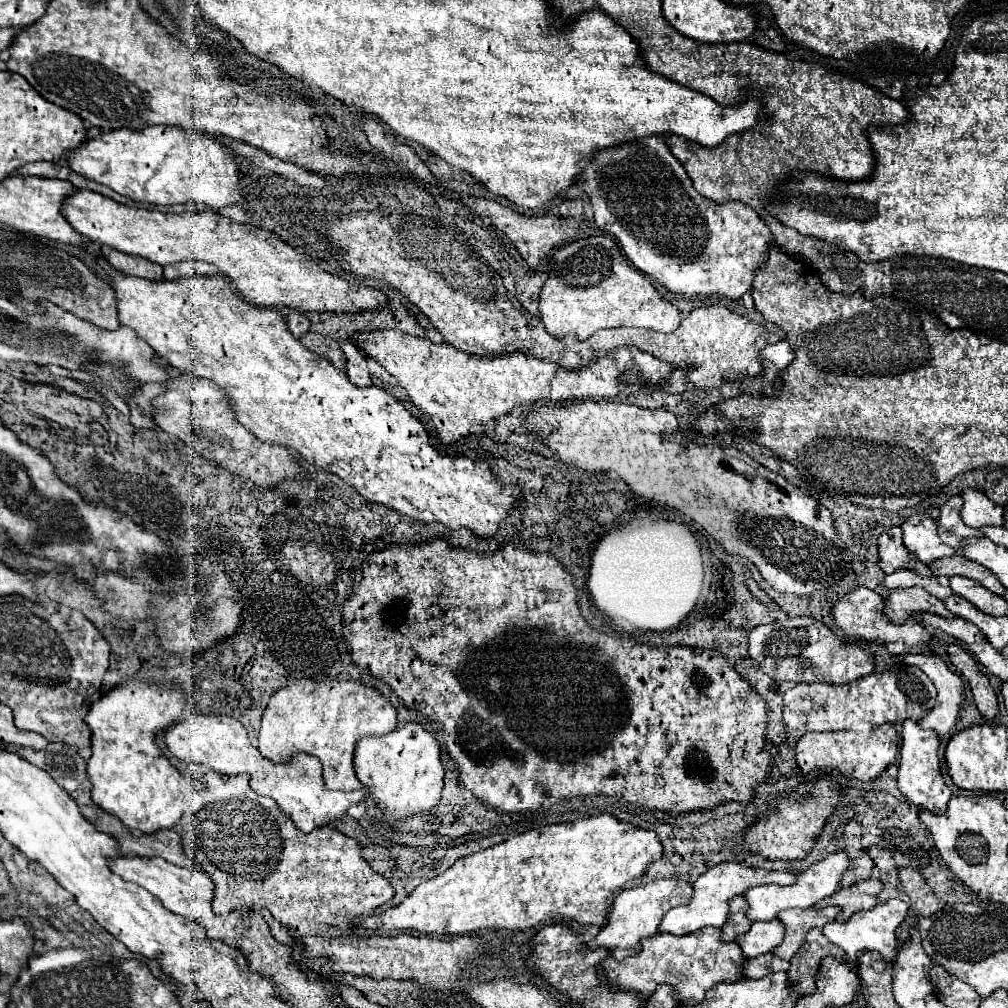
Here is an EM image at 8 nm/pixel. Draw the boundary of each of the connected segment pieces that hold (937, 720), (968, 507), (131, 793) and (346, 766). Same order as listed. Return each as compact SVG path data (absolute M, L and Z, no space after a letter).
M902 655L902 663L920 667L938 689L936 707L920 721L920 727L936 731L938 737L952 735L960 707L966 699L960 675L952 673L936 655Z
M966 489L962 499L962 519L968 527L980 529L984 525L1004 525L1004 507L990 501L982 491Z
M128 681L128 683L112 689L112 703L110 703L110 691L108 691L108 693L102 695L100 701L96 701L96 703L92 705L92 713L88 711L88 715L86 715L86 723L88 723L90 729L92 729L92 757L88 759L88 767L86 767L88 779L90 779L90 783L92 783L92 801L94 801L102 811L106 811L106 813L110 813L110 815L116 815L128 831L138 829L138 831L142 831L142 833L154 833L154 831L158 831L158 829L172 829L172 827L178 823L178 819L182 817L184 810L196 811L196 805L204 805L204 801L214 799L214 797L212 797L212 795L214 795L214 779L222 779L222 777L224 777L223 774L216 773L207 766L192 763L189 763L189 769L180 773L176 767L172 767L172 765L168 763L168 759L160 759L160 749L158 749L158 745L154 743L154 735L156 735L160 729L168 727L170 723L178 721L178 719L182 717L184 709L186 709L186 705L188 705L188 697L184 695L184 691L182 691L178 685L172 687L172 685L164 685L164 683L156 685L156 683L148 683L148 681Z
M300 679L296 683L290 683L276 691L272 695L264 715L262 715L262 727L258 737L258 751L262 757L266 757L272 763L288 763L296 753L314 755L324 765L324 783L328 789L340 789L340 791L354 791L360 789L360 781L354 773L354 747L362 737L368 735L388 735L396 727L396 709L372 687L358 685L354 681L308 681Z

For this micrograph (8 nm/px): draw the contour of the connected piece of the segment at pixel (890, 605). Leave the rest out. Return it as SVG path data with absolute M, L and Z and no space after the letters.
M920 587L890 591L890 599L886 601L886 615L894 623L904 623L906 619L922 615L922 613L936 613L948 619L954 617L940 599L936 599L934 595L930 595L928 591Z

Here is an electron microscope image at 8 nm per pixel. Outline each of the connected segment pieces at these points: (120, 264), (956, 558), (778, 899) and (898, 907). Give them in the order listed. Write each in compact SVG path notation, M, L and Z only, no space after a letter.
M102 245L100 251L116 269L120 269L126 275L144 277L144 279L152 279L152 281L164 279L162 277L162 265L158 265L158 263L152 263L152 261L148 261L144 257L138 257L138 255L128 255L128 253L116 251L108 245Z
M958 553L952 555L952 557L946 557L946 559L938 559L936 563L930 565L930 569L934 571L934 575L946 575L946 577L962 575L962 577L974 579L1000 597L1006 593L1006 587L996 579L996 575L992 575L990 569L986 569L980 563L974 563L974 561L970 561L970 559L966 559L964 555L958 555Z
M830 853L828 857L824 857L822 861L810 865L806 871L796 875L796 881L788 887L778 887L778 885L760 885L760 887L752 887L748 891L744 891L744 899L748 901L748 911L746 917L750 921L768 921L768 919L776 919L776 915L782 909L808 909L812 905L816 905L820 899L836 893L840 889L840 875L846 871L848 867L848 855L844 853Z
M890 899L890 901L886 901L886 903L876 905L874 909L854 913L854 915L852 915L848 921L844 921L844 923L838 923L838 921L826 923L826 925L822 927L822 933L824 933L824 937L826 937L830 943L834 943L834 945L838 945L840 949L846 951L850 963L854 963L854 961L856 961L856 953L860 953L860 951L864 951L864 949L866 949L866 951L878 951L884 961L892 961L892 959L896 959L896 955L898 955L898 943L896 943L894 931L896 931L896 927L902 923L902 919L906 917L906 911L908 911L908 905L906 905L904 901L900 901L900 899Z

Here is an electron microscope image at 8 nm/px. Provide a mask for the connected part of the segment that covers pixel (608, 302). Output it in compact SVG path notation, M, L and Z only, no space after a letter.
M596 235L558 247L544 259L542 271L548 273L548 279L540 291L540 317L546 331L554 337L576 333L578 339L588 339L600 329L614 327L672 333L680 325L680 311L660 299L648 277L624 259L612 237Z

